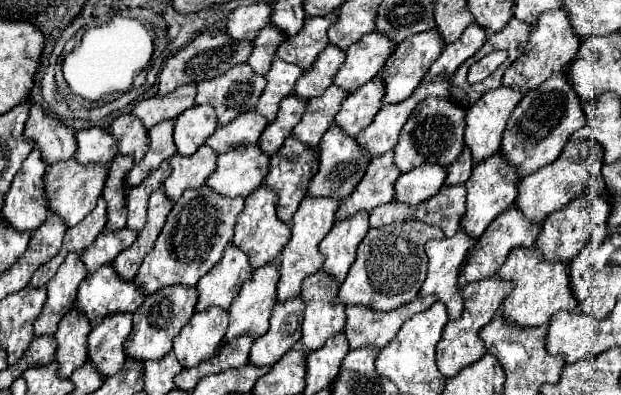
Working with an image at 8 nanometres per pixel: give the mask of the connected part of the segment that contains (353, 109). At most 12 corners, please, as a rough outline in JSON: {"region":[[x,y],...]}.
{"region":[[373,78],[335,116],[357,136],[381,110],[385,84]]}

